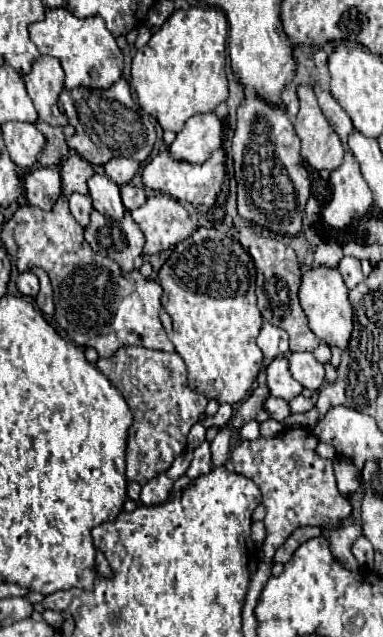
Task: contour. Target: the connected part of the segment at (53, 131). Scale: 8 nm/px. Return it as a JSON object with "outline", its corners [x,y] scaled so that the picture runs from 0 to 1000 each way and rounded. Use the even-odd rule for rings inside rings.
{"outline":[[[91,192],[91,198],[123,217],[123,232],[102,245],[102,261],[159,261],[164,257],[164,248],[180,239],[180,229],[170,223],[164,201],[144,201],[144,198],[128,198],[117,192]]]}

